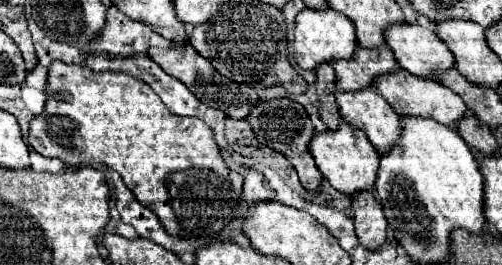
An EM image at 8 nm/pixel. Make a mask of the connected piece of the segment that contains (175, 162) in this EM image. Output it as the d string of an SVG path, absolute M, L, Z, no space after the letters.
M53 61L49 65L45 93L45 109L31 121L29 127L29 145L39 155L59 157L71 167L99 161L115 169L135 199L143 207L153 209L165 225L167 233L175 237L193 239L199 245L207 245L215 241L217 233L231 221L231 217L221 211L235 211L233 195L241 193L243 177L223 163L213 133L201 119L169 113L157 93L143 79L133 77L125 71L95 73L85 65L67 65L63 61Z

